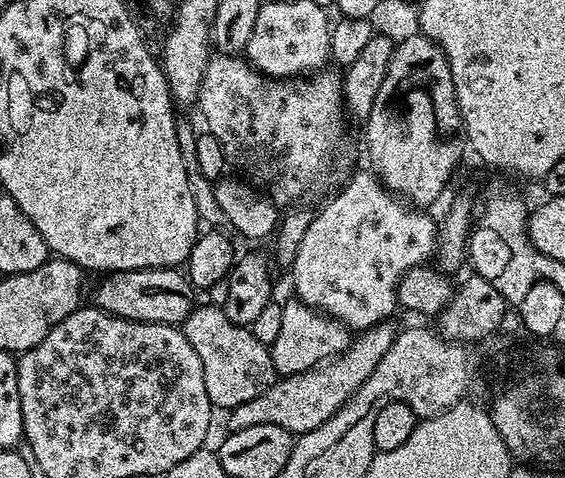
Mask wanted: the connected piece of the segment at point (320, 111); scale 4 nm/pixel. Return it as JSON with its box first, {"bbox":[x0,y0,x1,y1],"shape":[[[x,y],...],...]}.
{"bbox":[196,55,346,208],"shape":[[[214,55],[206,65],[196,102],[197,108],[202,108],[205,128],[220,143],[227,166],[231,170],[239,169],[234,171],[261,189],[279,208],[301,202],[298,200],[333,167],[334,160],[341,155],[346,145],[343,78],[333,71],[333,68],[326,67],[309,79],[263,77],[250,66],[249,61],[238,55]]]}

